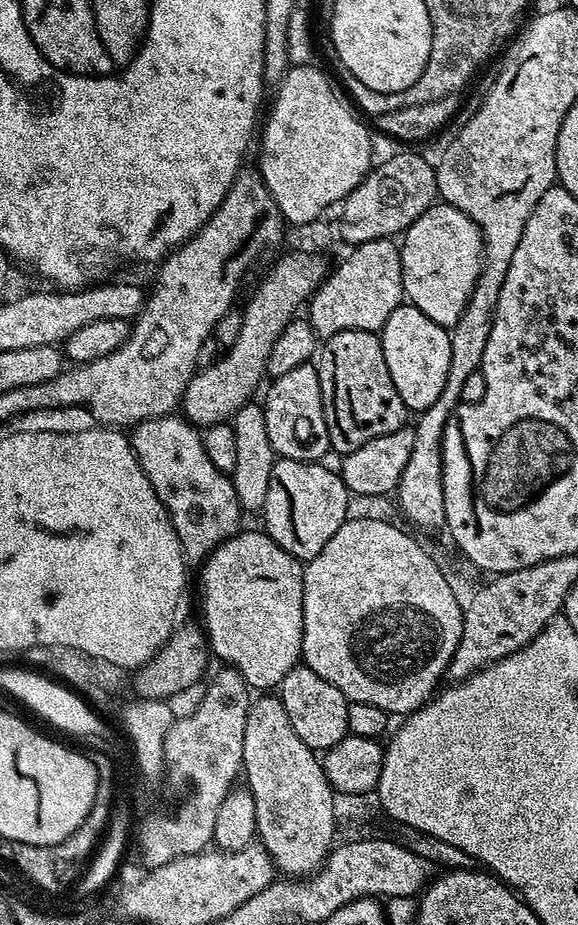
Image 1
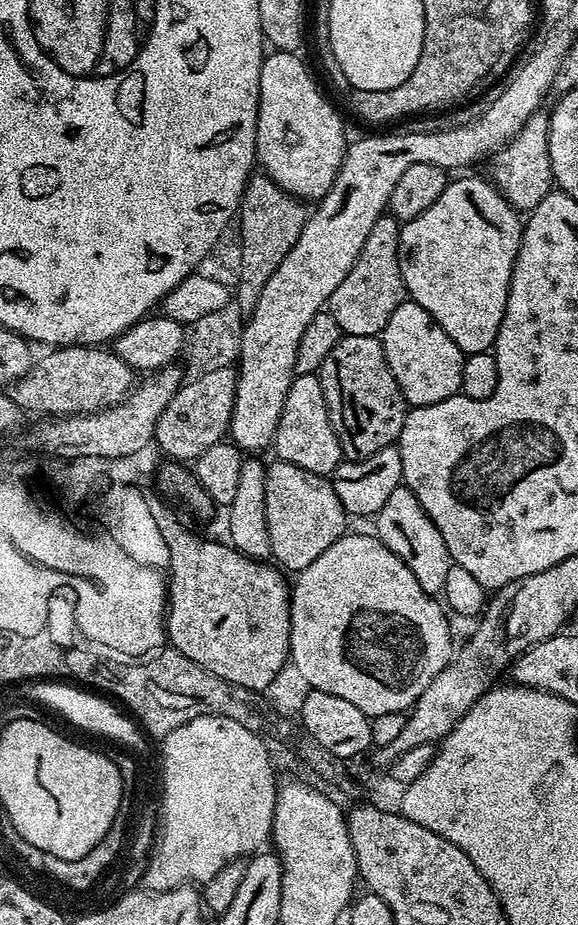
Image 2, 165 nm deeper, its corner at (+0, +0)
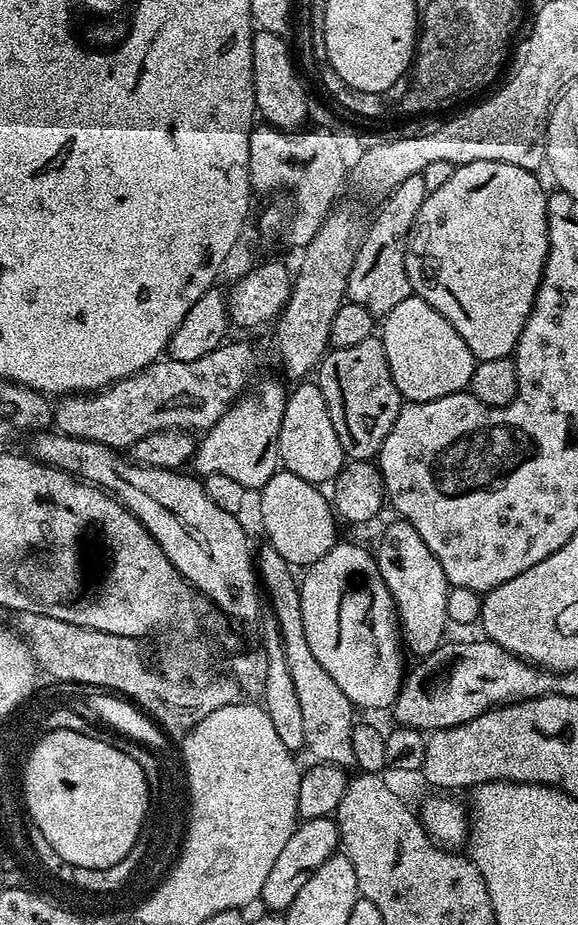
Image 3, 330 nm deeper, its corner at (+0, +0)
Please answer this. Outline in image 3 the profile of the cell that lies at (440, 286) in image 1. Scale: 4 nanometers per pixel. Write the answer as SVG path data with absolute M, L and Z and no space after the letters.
M470 162L453 167L450 179L438 190L429 192L422 202L422 210L418 210L418 218L414 218L414 226L408 235L406 246L406 274L410 278L410 286L413 293L420 296L427 304L434 306L454 330L470 346L473 356L477 361L489 360L490 358L511 357L516 350L516 343L522 334L522 326L526 326L526 318L530 318L534 298L538 294L538 286L542 282L542 274L548 257L548 198L549 193L544 192L540 185L539 175L536 172L526 170L522 166L510 166L510 162Z

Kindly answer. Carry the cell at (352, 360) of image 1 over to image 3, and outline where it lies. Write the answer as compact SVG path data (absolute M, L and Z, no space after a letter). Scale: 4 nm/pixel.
M374 334L366 342L358 342L358 346L332 348L320 361L319 372L322 398L326 398L326 410L330 410L330 422L334 422L334 434L342 442L345 457L349 461L379 457L382 442L402 407L400 391L394 386L386 362L383 339Z

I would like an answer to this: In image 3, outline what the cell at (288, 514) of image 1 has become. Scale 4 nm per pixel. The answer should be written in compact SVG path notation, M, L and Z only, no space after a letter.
M277 470L266 482L264 488L259 489L260 496L260 520L264 523L264 532L268 535L267 543L289 564L300 570L307 569L308 565L318 562L318 558L326 555L330 549L338 542L336 536L337 517L334 515L334 509L330 503L329 497L324 496L317 485L306 482L306 478L298 478L298 474L287 470Z

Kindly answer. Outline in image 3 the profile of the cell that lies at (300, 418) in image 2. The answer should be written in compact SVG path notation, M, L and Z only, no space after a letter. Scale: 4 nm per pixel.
M300 382L296 389L288 392L286 410L282 414L282 430L278 434L280 463L287 471L306 478L306 482L317 486L335 480L344 469L346 457L338 434L334 434L334 422L330 422L330 410L326 410L326 398L322 398L319 383Z

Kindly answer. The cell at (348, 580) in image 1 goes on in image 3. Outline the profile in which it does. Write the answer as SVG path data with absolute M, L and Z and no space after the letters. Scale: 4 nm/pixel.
M337 542L326 555L322 558L318 558L318 562L308 565L303 576L299 581L300 605L302 606L302 630L306 634L306 643L310 646L310 651L314 654L314 658L317 660L319 665L322 666L322 670L326 670L326 674L330 674L330 678L334 678L334 683L338 686L338 690L342 690L342 694L346 694L346 698L350 698L350 702L357 709L391 709L392 703L396 701L396 696L400 693L400 688L404 684L404 678L406 675L406 667L404 668L404 656L406 657L406 649L402 643L400 621L396 619L396 603L392 601L390 590L386 586L386 582L378 570L375 555L373 555L369 549L367 552L366 549L359 548L356 544L344 544L344 542Z

